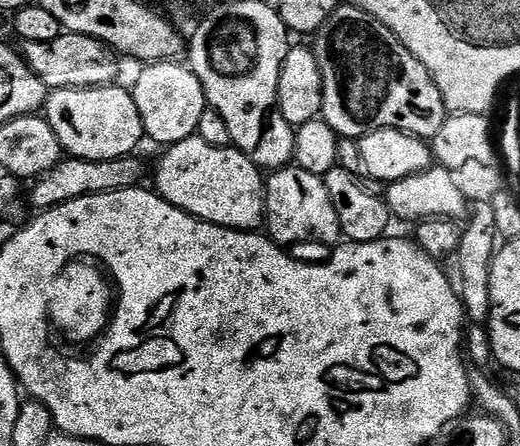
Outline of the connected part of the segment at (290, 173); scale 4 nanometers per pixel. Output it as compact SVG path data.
M295 167L275 170L267 178L264 186L264 215L267 236L281 247L300 245L303 241L317 241L320 245L328 245L327 247L341 244L338 214L330 203L324 178L310 175L310 171L302 171Z

